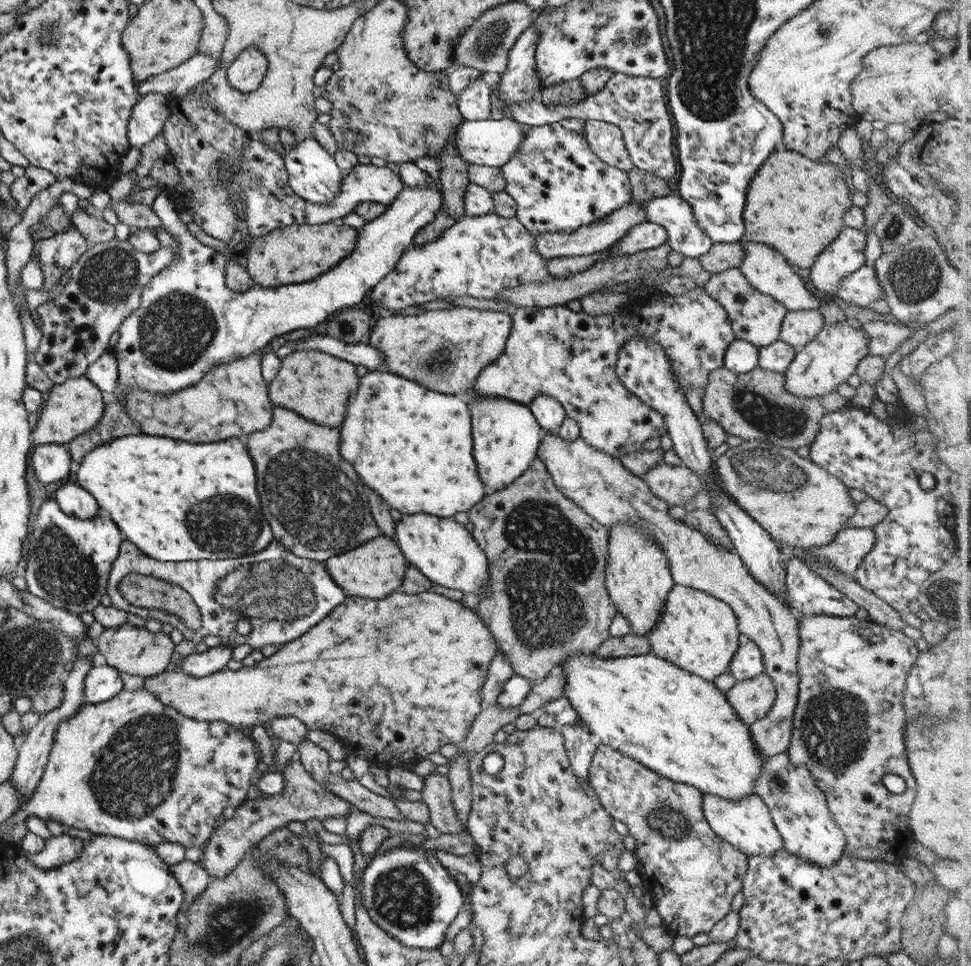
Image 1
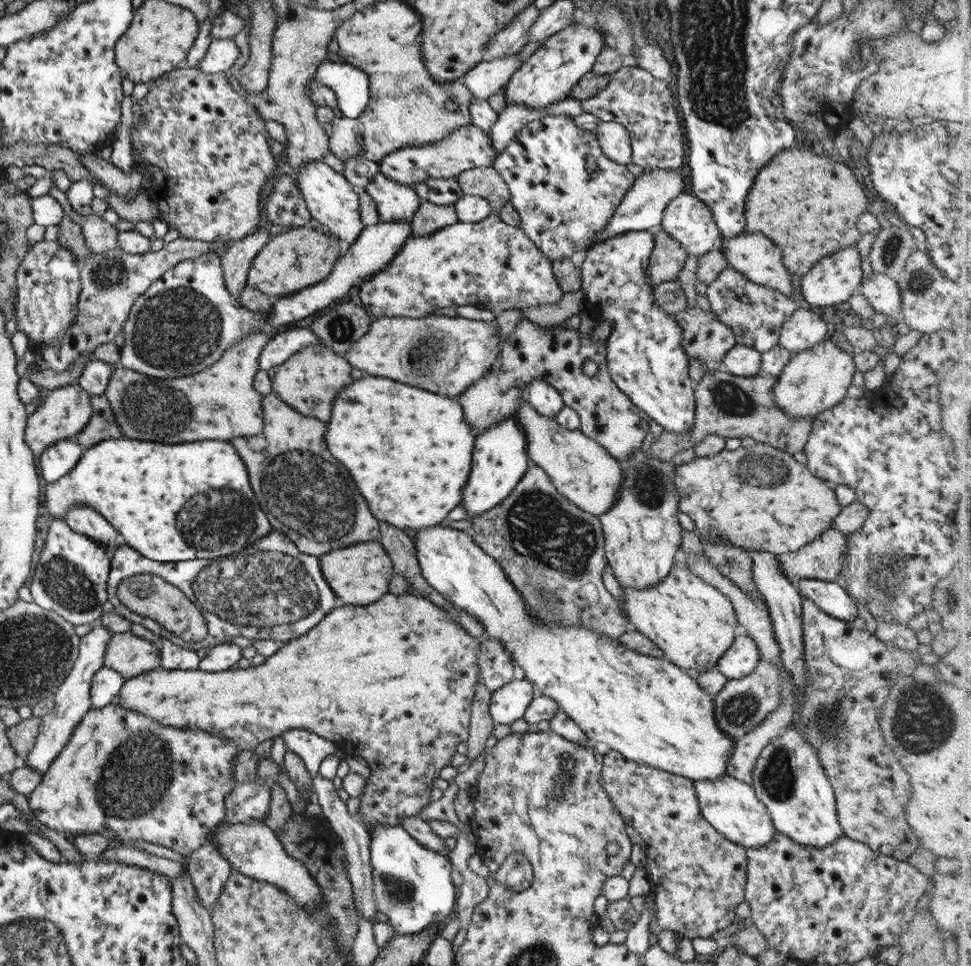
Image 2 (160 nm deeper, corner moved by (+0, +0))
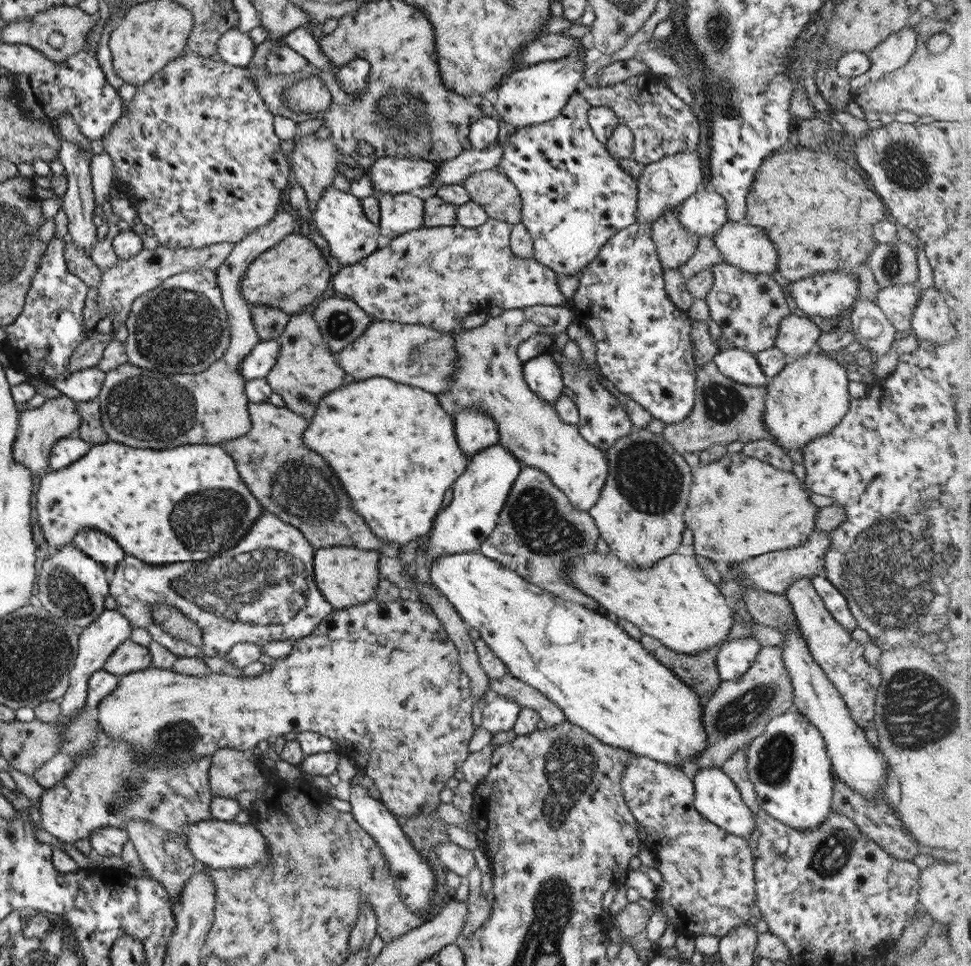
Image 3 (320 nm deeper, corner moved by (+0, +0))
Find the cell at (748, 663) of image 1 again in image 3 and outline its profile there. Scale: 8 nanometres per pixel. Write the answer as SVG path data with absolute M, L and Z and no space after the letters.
M752 636L722 643L717 651L715 663L719 680L733 681L743 676L760 648L760 644Z

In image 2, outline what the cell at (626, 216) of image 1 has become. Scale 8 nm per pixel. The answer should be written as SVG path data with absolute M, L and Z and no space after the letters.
M649 170L643 174L634 177L631 188L623 196L617 209L613 211L609 222L602 228L599 234L596 234L596 240L593 243L600 243L607 237L615 236L629 231L653 231L660 226L660 220L663 214L663 208L671 200L675 199L680 193L683 193L685 182L683 182L683 172L675 170Z

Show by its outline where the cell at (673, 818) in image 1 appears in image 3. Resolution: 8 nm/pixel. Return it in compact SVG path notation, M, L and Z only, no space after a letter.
M631 752L628 764L620 780L621 794L632 817L648 832L644 846L654 855L656 869L661 874L661 884L656 890L656 904L671 904L677 908L689 924L693 934L708 934L722 937L731 928L743 925L749 918L749 908L755 900L754 866L752 848L746 838L732 835L705 820L693 806L692 780L677 767L651 760L643 756L635 756Z

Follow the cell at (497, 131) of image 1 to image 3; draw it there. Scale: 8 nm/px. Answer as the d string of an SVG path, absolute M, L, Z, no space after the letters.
M423 155L387 156L373 160L367 170L374 193L395 195L427 187L440 164L429 163Z

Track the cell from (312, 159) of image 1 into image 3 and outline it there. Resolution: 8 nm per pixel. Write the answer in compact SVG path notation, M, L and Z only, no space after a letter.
M331 186L323 191L312 213L311 227L327 241L327 248L337 263L344 266L359 263L377 249L378 225L373 224L362 211L359 199L351 192L343 192Z

